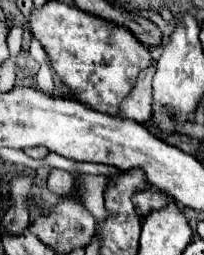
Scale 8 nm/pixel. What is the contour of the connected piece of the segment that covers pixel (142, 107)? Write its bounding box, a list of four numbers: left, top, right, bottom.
[121,62,155,124]

